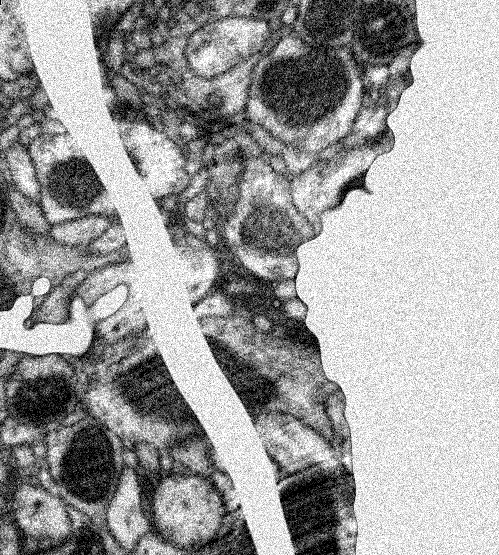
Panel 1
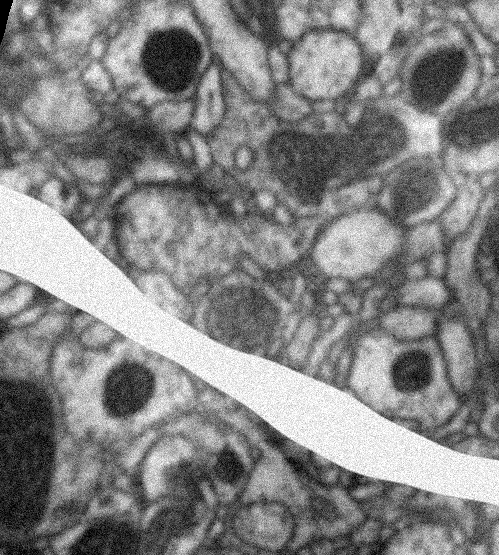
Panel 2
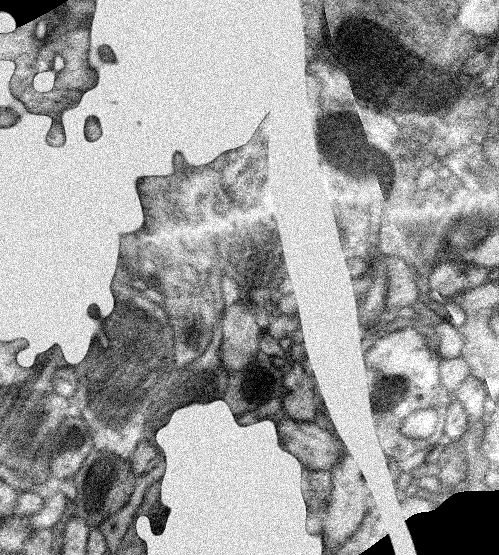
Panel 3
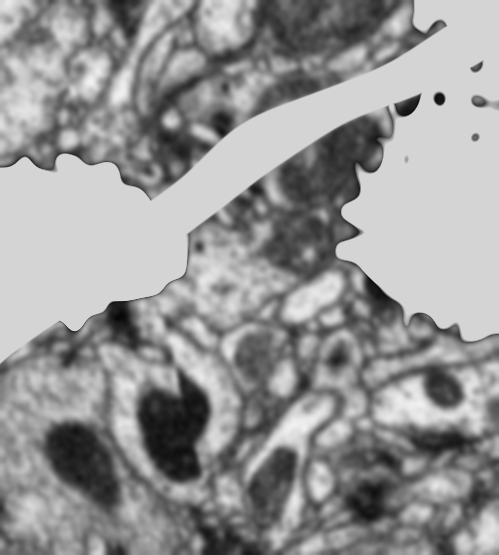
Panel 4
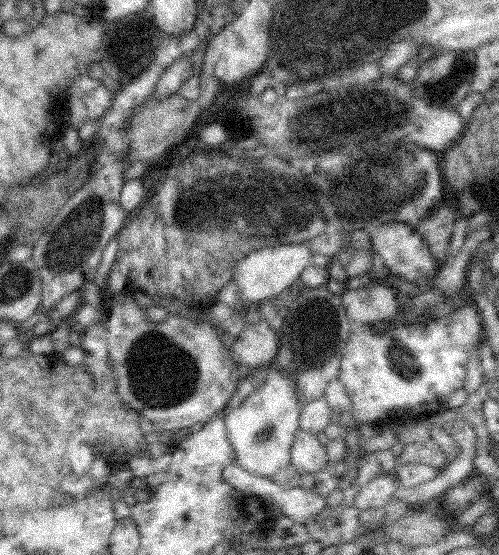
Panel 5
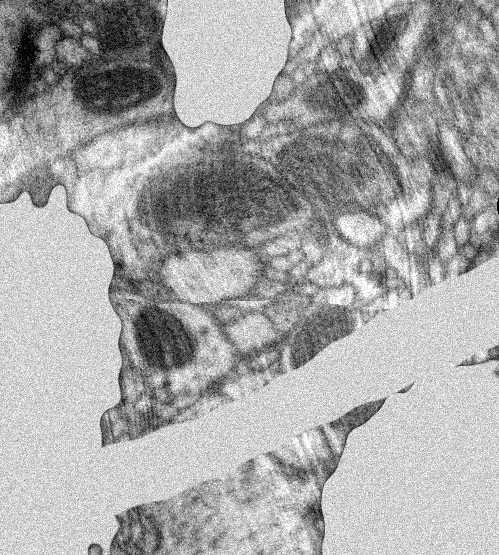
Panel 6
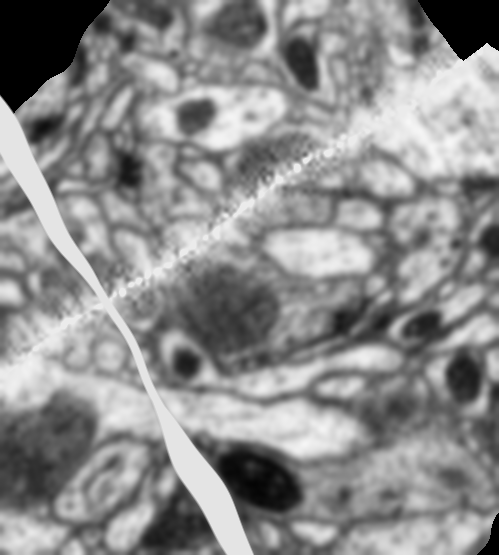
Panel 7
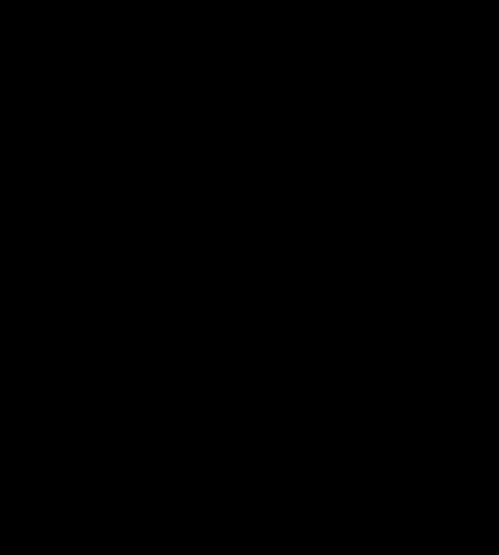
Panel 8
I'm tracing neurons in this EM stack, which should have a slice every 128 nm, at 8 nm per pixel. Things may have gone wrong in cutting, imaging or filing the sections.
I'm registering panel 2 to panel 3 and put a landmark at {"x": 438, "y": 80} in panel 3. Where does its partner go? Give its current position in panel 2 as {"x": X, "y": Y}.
{"x": 8, "y": 481}

